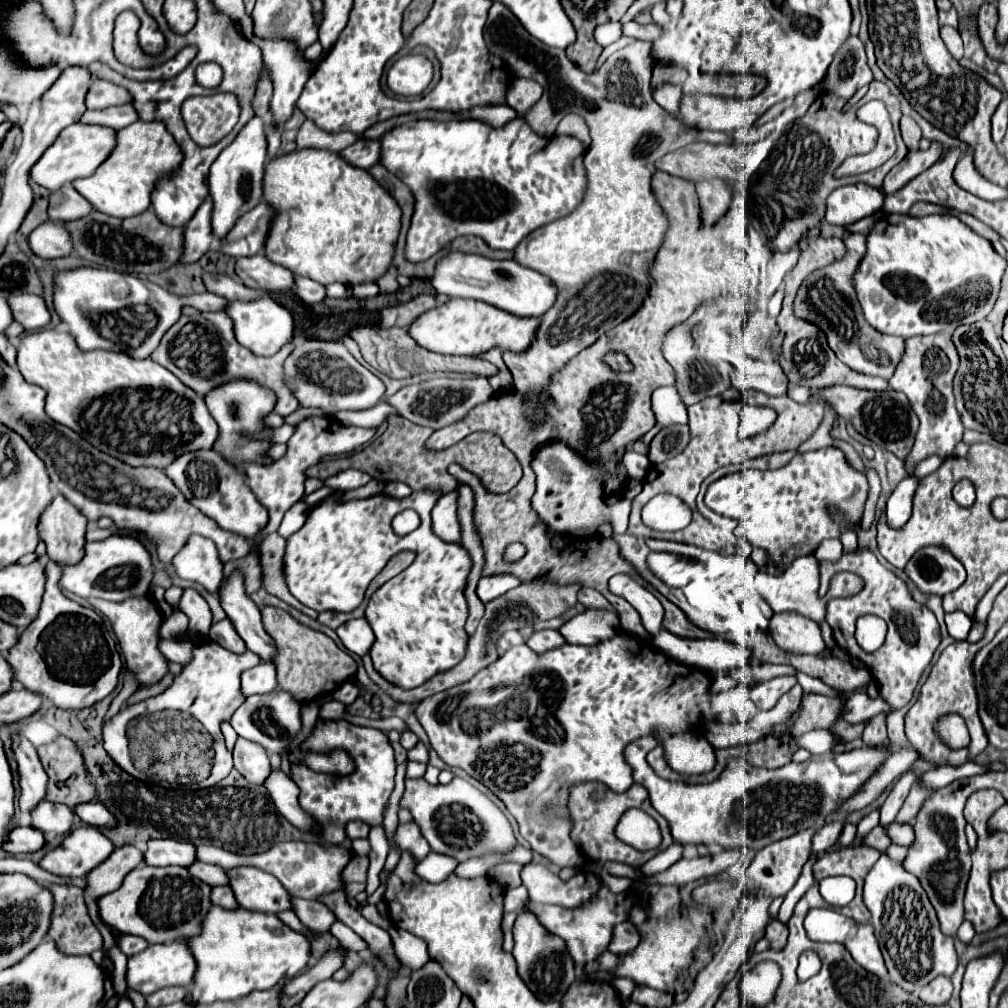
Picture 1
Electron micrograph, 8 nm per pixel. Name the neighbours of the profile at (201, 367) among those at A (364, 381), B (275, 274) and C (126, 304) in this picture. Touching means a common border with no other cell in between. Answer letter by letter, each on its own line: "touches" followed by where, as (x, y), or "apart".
A: touches (284, 377)
B: apart
C: touches (179, 317)

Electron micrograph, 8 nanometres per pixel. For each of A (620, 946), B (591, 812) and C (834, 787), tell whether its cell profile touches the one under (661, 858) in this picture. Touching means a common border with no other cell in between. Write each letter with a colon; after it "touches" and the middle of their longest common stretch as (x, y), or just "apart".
A: apart
B: touches (655, 854)
C: touches (680, 843)

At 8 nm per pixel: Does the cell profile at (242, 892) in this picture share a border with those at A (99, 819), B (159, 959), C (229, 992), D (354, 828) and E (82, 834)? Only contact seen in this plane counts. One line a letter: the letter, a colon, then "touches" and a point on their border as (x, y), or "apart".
A: apart
B: apart
C: touches (258, 911)
D: apart
E: apart

